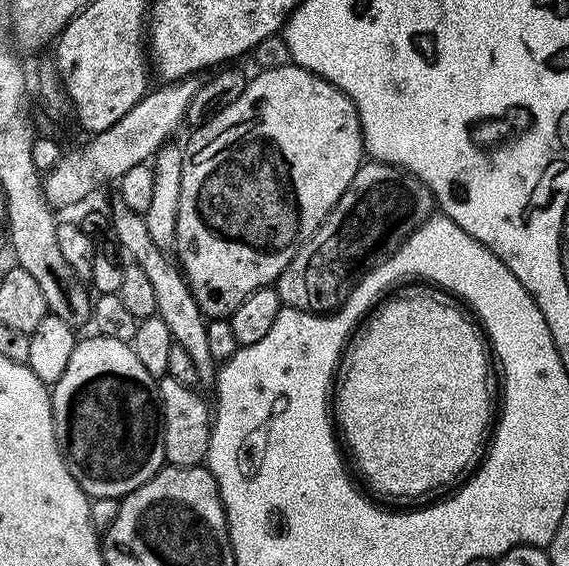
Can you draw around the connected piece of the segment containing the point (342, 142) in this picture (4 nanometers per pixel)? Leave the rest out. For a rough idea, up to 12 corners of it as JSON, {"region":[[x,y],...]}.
{"region":[[307,68],[183,143],[172,250],[199,309],[276,284],[366,154]]}

